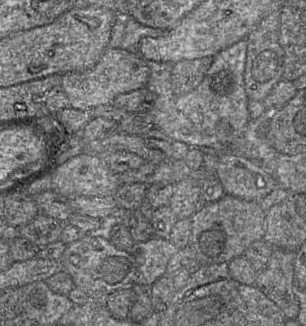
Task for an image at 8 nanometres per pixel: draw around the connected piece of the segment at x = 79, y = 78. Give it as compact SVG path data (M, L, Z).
M108 47L93 68L62 74L60 85L68 98L69 107L91 110L100 105L111 104L120 94L145 87L149 75L146 60L137 52Z

